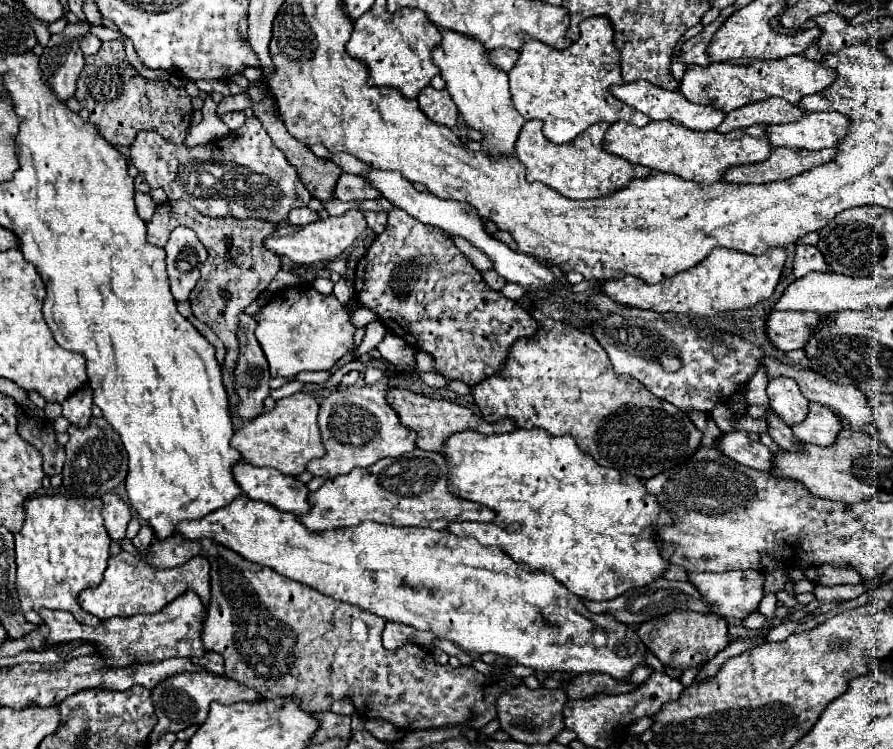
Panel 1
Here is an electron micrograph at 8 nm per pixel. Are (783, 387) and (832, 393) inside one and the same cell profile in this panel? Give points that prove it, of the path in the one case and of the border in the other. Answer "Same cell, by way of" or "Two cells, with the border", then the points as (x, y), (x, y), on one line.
Two cells, with the border (770, 379), (777, 376), (788, 376), (790, 379), (796, 380), (803, 396), (810, 403)

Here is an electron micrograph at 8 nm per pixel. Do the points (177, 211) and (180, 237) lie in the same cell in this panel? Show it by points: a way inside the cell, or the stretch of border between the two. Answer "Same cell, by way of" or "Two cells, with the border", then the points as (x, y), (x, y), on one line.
Two cells, with the border (164, 247), (175, 228), (179, 226), (192, 228), (208, 252), (207, 261), (200, 272)

